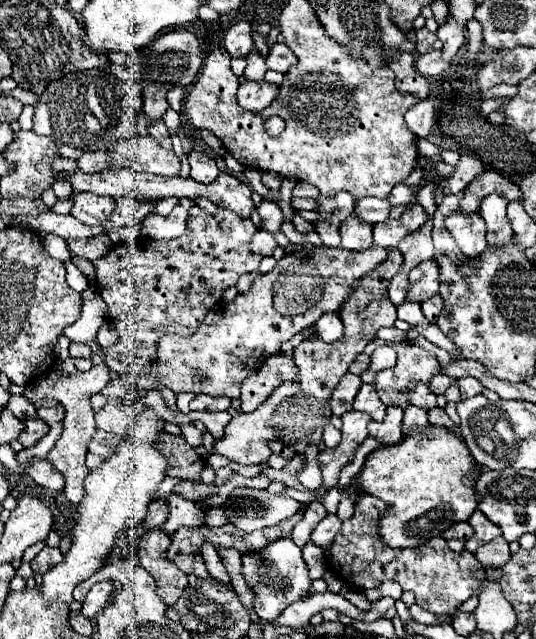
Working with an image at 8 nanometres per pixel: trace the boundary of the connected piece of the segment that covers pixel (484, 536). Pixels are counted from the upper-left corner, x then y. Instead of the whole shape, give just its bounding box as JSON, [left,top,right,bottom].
[466,510,500,552]

